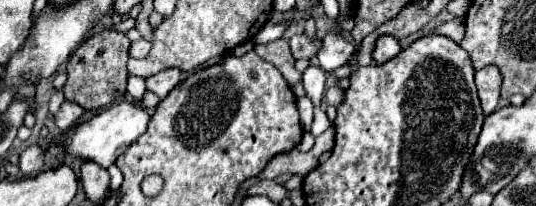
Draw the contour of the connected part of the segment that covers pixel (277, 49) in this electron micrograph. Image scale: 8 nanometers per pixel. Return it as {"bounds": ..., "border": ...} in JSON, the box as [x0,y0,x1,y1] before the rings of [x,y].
{"bounds":[254,39,302,87],"border":[[[278,39],[278,41],[266,43],[266,45],[254,45],[254,51],[264,61],[272,63],[282,73],[282,77],[288,81],[290,87],[294,87],[298,81],[302,81],[302,73],[296,71],[296,67],[294,67],[294,57],[290,55],[288,41]]]}

